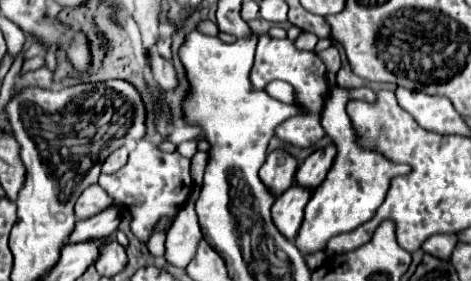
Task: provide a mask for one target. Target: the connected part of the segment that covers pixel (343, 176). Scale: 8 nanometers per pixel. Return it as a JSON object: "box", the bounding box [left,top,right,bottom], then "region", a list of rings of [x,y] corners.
{"box":[294,84,410,256],"region":[[[338,84],[332,86],[328,92],[324,114],[322,114],[322,126],[324,126],[326,134],[332,138],[332,142],[336,144],[336,160],[334,160],[326,180],[312,192],[312,198],[306,204],[304,222],[294,240],[296,248],[300,248],[300,252],[304,256],[324,250],[332,236],[356,230],[360,224],[368,222],[376,214],[380,204],[384,202],[384,196],[386,196],[392,176],[410,172],[410,166],[392,164],[390,160],[382,158],[380,154],[364,150],[356,144],[354,134],[352,134],[354,130],[352,130],[350,118],[346,114],[346,104],[350,100],[374,102],[376,96],[370,88],[340,88]]]}

